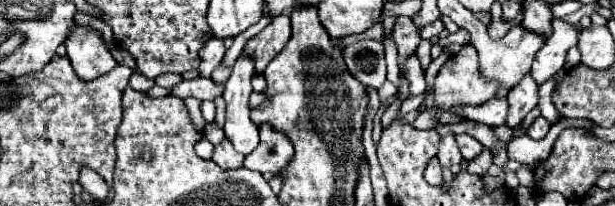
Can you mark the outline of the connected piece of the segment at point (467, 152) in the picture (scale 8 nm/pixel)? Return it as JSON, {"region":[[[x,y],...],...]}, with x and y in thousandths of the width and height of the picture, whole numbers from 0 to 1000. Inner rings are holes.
{"region":[[[745,650],[745,660],[741,660],[741,689],[745,689],[745,718],[748,718],[748,738],[751,738],[751,757],[754,757],[758,777],[777,757],[777,748],[784,738],[784,718],[787,718],[787,709],[784,709],[774,670],[767,670],[764,650]]]}

